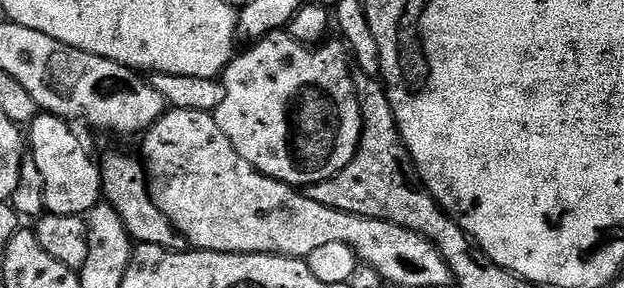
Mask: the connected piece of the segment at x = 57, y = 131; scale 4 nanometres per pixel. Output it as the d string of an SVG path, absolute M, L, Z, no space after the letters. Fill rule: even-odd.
M39 112L28 126L28 153L34 157L43 180L45 212L80 217L103 200L102 172L99 162L90 158L81 139L70 129L73 129L71 122L65 117Z

